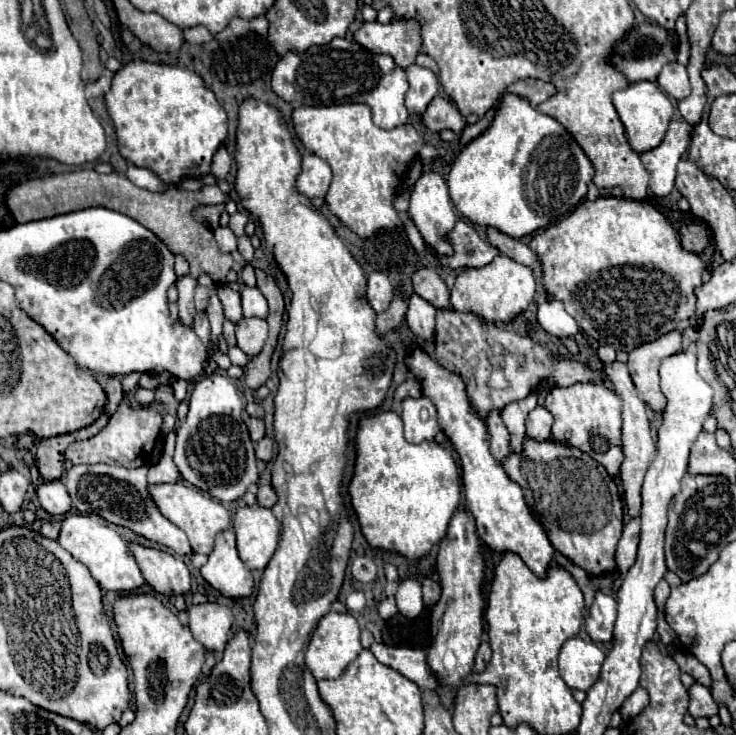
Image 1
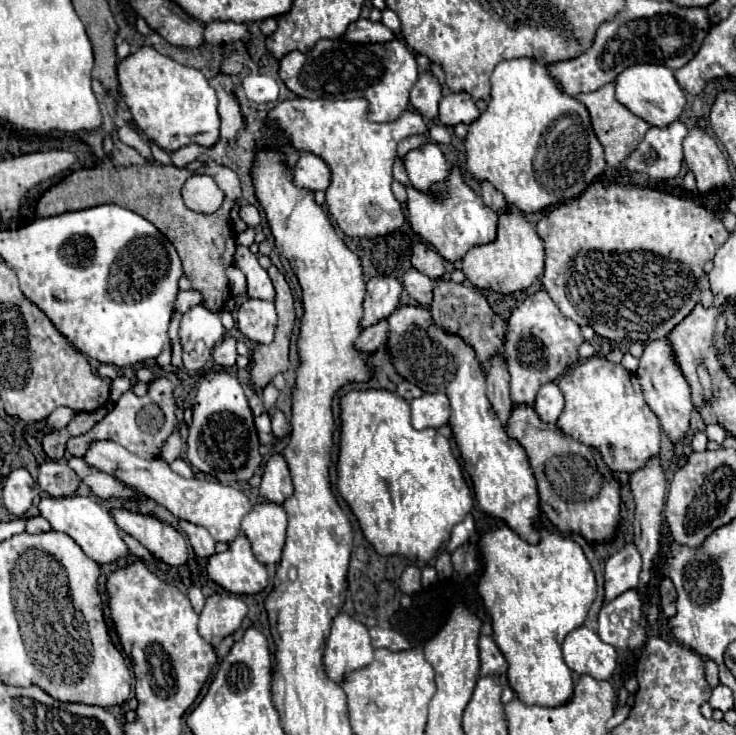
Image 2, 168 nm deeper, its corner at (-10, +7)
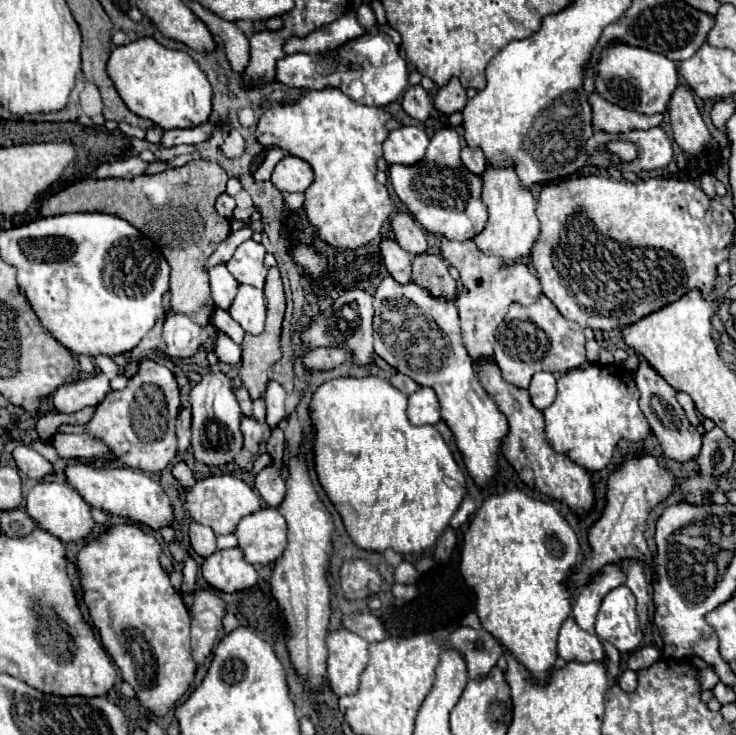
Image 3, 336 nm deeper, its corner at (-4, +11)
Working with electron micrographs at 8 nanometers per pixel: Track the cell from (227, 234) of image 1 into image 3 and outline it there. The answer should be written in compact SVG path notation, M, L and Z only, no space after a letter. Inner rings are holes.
M250 238L236 248L232 260L226 266L238 282L252 284L252 286L262 290L264 288L264 278L266 278L264 256L266 256L264 246Z

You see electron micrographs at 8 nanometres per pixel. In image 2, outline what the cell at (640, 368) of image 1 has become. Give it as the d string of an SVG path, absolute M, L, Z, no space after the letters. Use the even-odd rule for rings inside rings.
M668 338L654 340L654 342L648 342L644 346L644 354L640 358L636 378L642 386L642 392L644 392L644 398L646 398L648 406L658 416L658 420L660 420L664 432L668 434L668 438L672 442L682 438L688 432L694 402L692 402L692 394L690 394L690 384L686 382L686 378L682 376L682 370L678 368L678 364L674 360L674 350L672 350L672 344L670 344Z

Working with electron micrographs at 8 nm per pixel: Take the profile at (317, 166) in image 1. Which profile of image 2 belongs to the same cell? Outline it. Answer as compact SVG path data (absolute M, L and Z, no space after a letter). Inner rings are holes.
M302 154L294 166L294 184L306 190L326 190L330 186L332 172L328 164L316 154Z

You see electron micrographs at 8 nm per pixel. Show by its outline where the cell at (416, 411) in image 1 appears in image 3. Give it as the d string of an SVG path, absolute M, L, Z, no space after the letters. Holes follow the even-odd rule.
M420 388L408 398L408 418L414 426L438 424L440 418L440 402L432 388Z

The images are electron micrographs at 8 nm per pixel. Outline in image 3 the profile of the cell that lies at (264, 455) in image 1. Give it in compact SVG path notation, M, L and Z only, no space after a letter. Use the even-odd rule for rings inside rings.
M268 380L264 400L266 400L266 422L268 422L270 428L278 426L284 420L284 416L286 416L286 412L284 412L284 398L286 398L284 388L278 382Z

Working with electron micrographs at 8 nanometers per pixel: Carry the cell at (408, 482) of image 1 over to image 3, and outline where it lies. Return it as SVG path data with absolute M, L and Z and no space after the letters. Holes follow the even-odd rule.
M364 376L364 378L336 378L330 382L324 382L322 386L318 386L318 390L312 394L312 402L310 402L310 420L314 426L314 440L312 440L312 452L314 452L314 470L318 474L320 486L324 488L326 496L330 498L330 502L334 504L334 508L338 510L338 514L342 516L344 528L348 532L348 536L352 538L352 542L364 550L374 550L374 552L384 552L386 548L392 548L400 554L422 554L426 550L430 550L434 546L434 542L438 540L438 536L444 532L444 528L448 526L450 518L454 516L454 512L458 510L464 494L466 494L466 480L464 474L460 472L458 464L454 462L454 456L450 452L450 448L446 446L444 438L438 434L438 430L434 426L412 426L408 422L406 416L406 406L408 406L408 396L404 392L400 392L398 388L394 388L390 382L376 378L376 376Z

